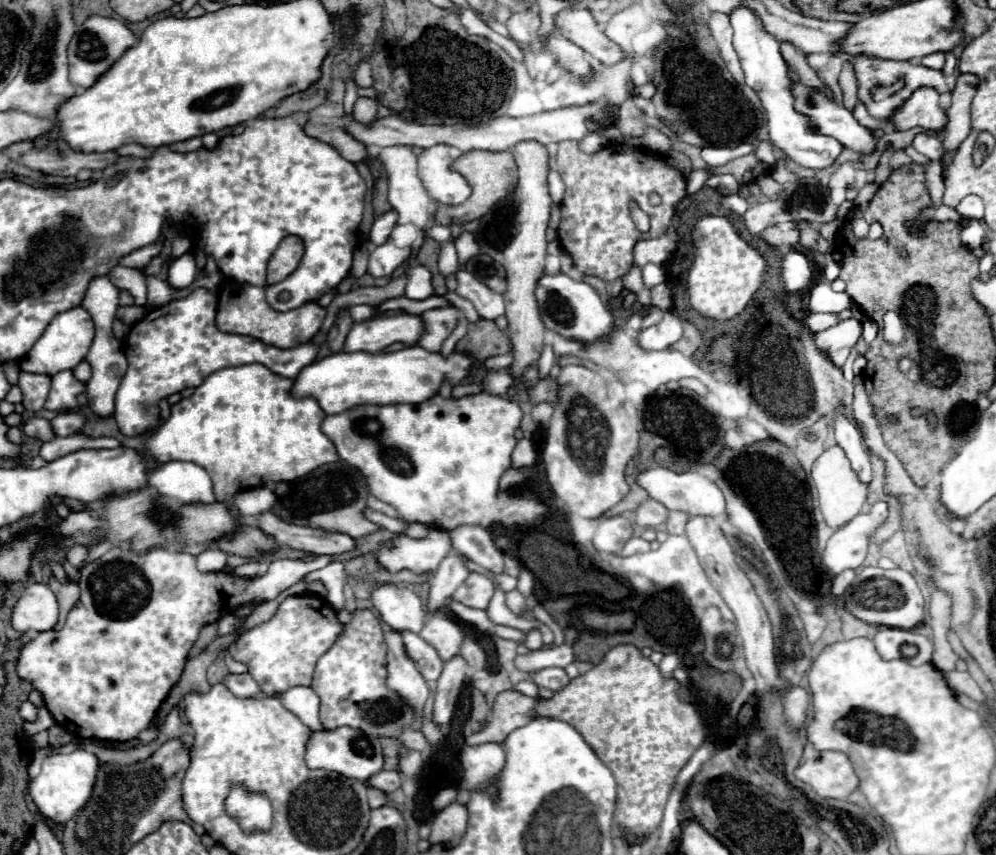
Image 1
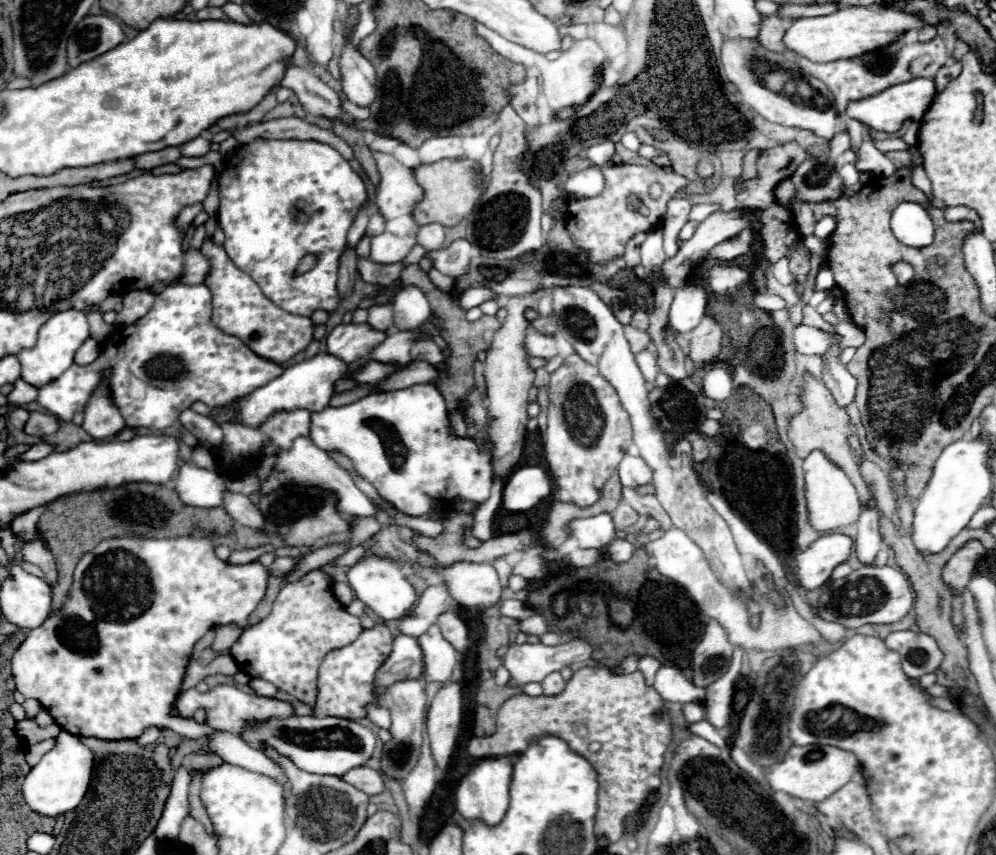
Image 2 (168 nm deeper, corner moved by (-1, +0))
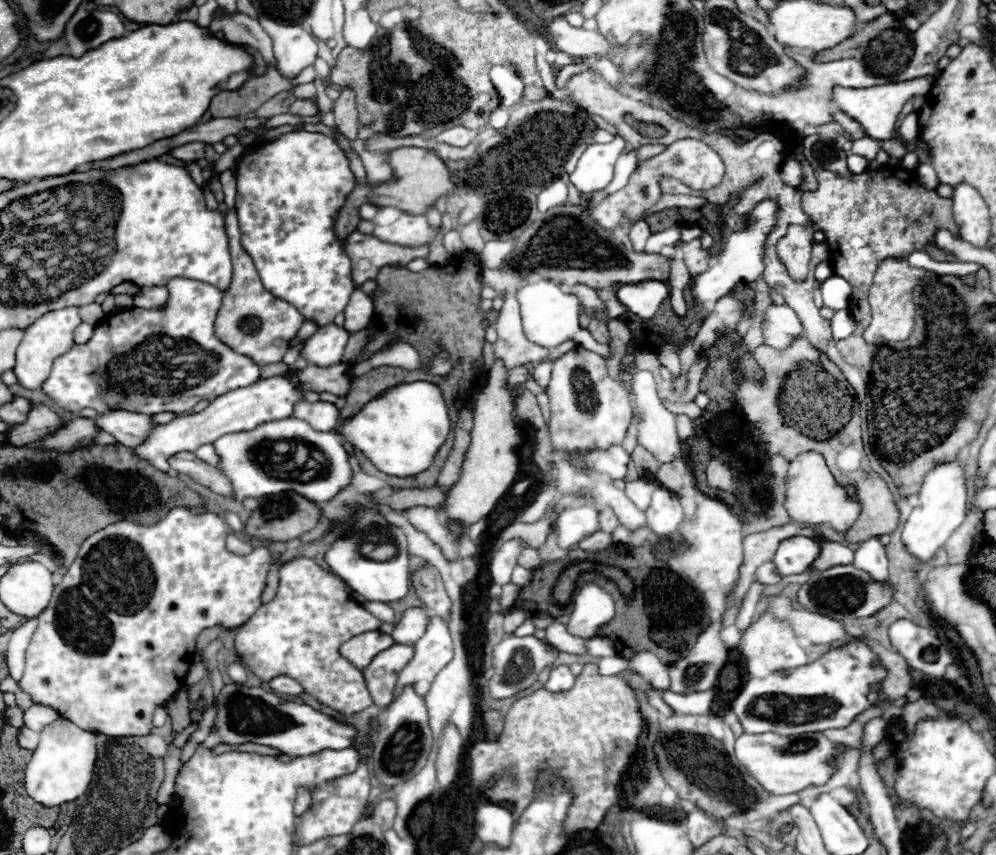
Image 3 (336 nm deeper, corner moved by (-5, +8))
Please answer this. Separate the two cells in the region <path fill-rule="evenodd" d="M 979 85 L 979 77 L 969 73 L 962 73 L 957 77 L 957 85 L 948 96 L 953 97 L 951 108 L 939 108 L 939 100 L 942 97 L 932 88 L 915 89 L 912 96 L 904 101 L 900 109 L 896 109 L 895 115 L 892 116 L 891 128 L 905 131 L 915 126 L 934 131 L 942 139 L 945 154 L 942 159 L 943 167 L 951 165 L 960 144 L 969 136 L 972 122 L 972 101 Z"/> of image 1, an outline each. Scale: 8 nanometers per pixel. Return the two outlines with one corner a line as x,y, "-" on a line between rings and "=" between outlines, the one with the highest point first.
962,73
957,77
957,85
948,96
953,97
951,108
945,108
948,116
947,127
937,133
942,139
945,154
943,167
951,165
960,144
969,136
972,122
972,101
979,85
979,77
=
932,88
915,89
912,96
904,101
900,109
896,109
892,116
891,128
905,131
915,126
942,132
947,127
948,116
945,108
939,108
939,100
942,97

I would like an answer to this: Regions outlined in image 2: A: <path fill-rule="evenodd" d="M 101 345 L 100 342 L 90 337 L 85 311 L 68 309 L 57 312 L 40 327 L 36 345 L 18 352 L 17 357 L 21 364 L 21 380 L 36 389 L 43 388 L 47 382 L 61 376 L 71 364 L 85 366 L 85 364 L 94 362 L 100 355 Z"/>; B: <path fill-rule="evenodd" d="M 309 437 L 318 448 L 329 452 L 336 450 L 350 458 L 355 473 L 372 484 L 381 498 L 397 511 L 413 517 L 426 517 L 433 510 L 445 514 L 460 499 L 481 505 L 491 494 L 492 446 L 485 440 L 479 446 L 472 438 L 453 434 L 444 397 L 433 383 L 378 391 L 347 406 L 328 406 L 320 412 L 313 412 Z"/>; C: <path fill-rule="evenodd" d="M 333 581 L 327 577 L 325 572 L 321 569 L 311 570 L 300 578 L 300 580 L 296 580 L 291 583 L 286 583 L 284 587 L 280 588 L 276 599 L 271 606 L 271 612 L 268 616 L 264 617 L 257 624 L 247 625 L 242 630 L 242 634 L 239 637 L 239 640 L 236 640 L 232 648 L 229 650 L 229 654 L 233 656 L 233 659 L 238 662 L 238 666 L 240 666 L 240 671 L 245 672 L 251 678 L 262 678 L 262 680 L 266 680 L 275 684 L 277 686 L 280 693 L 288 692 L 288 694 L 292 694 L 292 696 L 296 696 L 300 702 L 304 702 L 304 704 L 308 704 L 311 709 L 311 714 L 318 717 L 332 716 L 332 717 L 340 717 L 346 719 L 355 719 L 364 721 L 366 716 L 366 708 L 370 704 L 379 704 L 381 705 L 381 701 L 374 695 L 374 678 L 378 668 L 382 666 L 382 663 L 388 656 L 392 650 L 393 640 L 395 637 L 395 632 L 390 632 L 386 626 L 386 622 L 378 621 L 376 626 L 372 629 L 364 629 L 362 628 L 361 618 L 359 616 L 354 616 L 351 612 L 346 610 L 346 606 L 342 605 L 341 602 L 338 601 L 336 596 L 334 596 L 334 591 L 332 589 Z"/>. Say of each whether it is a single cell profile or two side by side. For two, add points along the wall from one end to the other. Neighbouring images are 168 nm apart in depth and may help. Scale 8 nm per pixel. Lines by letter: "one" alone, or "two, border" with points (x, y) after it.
A: two, border (89, 337), (77, 348), (73, 355), (74, 362)
B: one
C: two, border (364, 630), (350, 643), (332, 649), (323, 658), (316, 678), (316, 700), (311, 709)

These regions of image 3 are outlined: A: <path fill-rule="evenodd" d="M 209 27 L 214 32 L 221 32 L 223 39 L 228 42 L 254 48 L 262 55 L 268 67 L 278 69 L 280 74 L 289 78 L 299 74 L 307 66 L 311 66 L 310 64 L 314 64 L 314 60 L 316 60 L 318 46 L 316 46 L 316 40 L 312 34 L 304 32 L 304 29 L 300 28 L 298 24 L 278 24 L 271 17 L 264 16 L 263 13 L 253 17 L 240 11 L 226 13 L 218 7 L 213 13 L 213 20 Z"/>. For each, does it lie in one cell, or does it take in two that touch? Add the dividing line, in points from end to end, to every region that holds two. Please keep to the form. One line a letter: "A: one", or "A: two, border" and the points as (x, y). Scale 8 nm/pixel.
A: two, border (257, 17), (257, 22), (272, 42), (276, 67)

